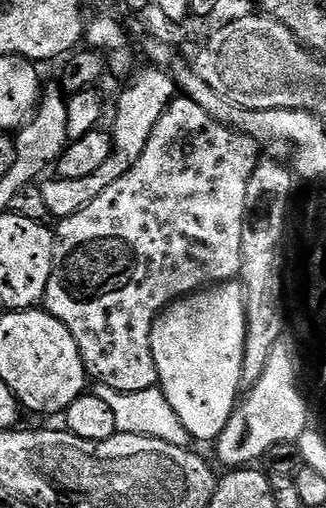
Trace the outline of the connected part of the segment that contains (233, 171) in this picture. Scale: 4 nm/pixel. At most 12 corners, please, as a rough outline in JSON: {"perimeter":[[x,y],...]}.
{"perimeter":[[174,99],[56,225],[43,308],[158,387],[174,300],[240,277],[253,140]]}

